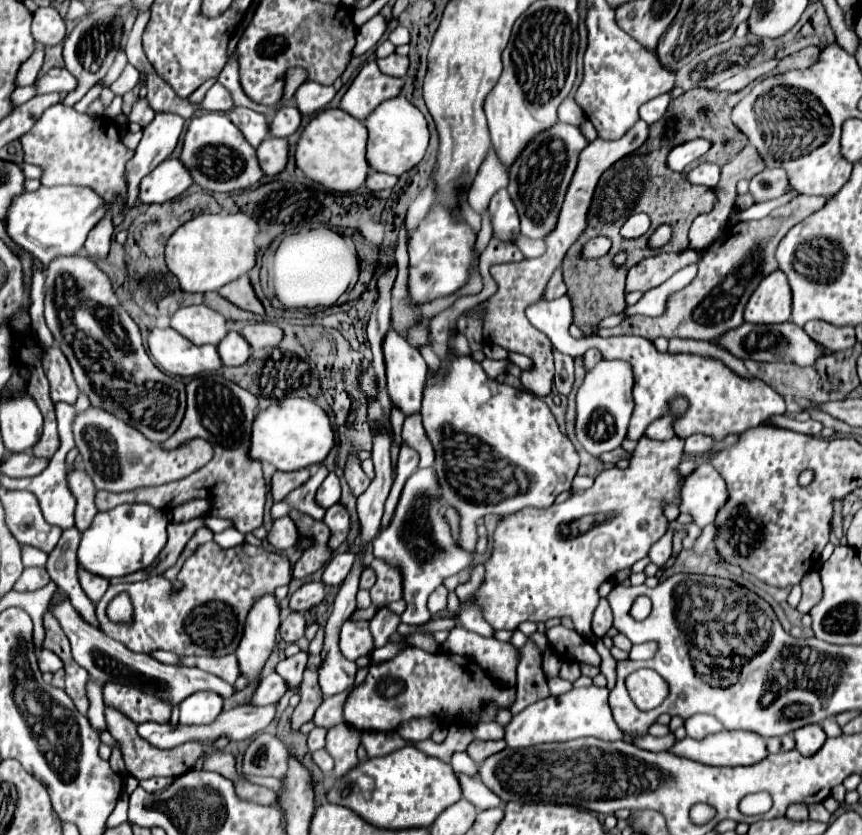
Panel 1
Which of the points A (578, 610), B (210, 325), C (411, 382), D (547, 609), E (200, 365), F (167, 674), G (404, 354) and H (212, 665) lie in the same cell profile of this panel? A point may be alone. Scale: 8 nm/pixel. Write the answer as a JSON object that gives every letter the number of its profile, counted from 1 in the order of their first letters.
{"A":1,"B":2,"C":3,"D":1,"E":4,"F":5,"G":3,"H":6}

